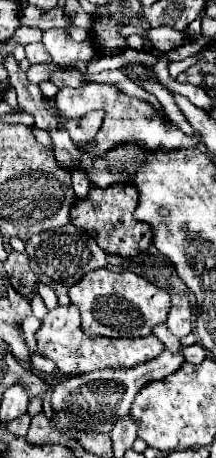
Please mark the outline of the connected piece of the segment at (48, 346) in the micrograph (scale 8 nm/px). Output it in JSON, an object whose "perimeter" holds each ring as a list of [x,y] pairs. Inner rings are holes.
{"perimeter":[[[57,305],[55,309],[49,309],[37,337],[37,353],[55,361],[57,369],[63,375],[77,375],[77,373],[89,373],[95,369],[121,369],[121,367],[135,367],[139,363],[155,359],[163,351],[163,343],[155,335],[147,335],[143,339],[111,339],[111,337],[91,337],[85,335],[79,319],[79,307]]]}

